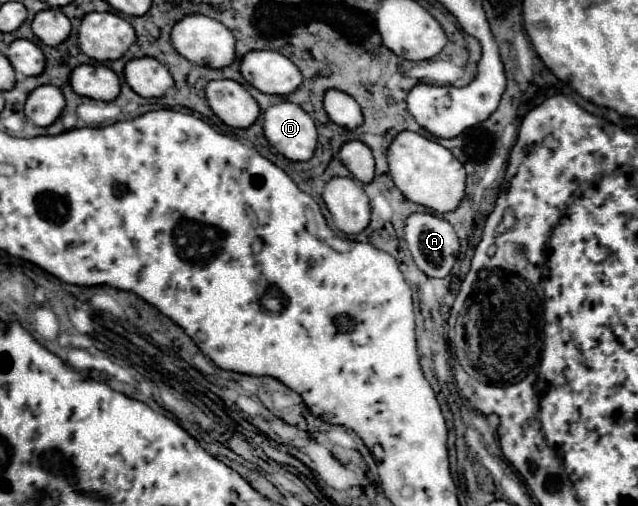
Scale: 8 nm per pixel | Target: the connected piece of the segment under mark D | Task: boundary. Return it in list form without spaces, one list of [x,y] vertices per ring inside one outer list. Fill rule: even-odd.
[[[282,101],[268,107],[262,115],[264,135],[270,145],[292,161],[308,161],[316,149],[316,125],[296,103]]]

